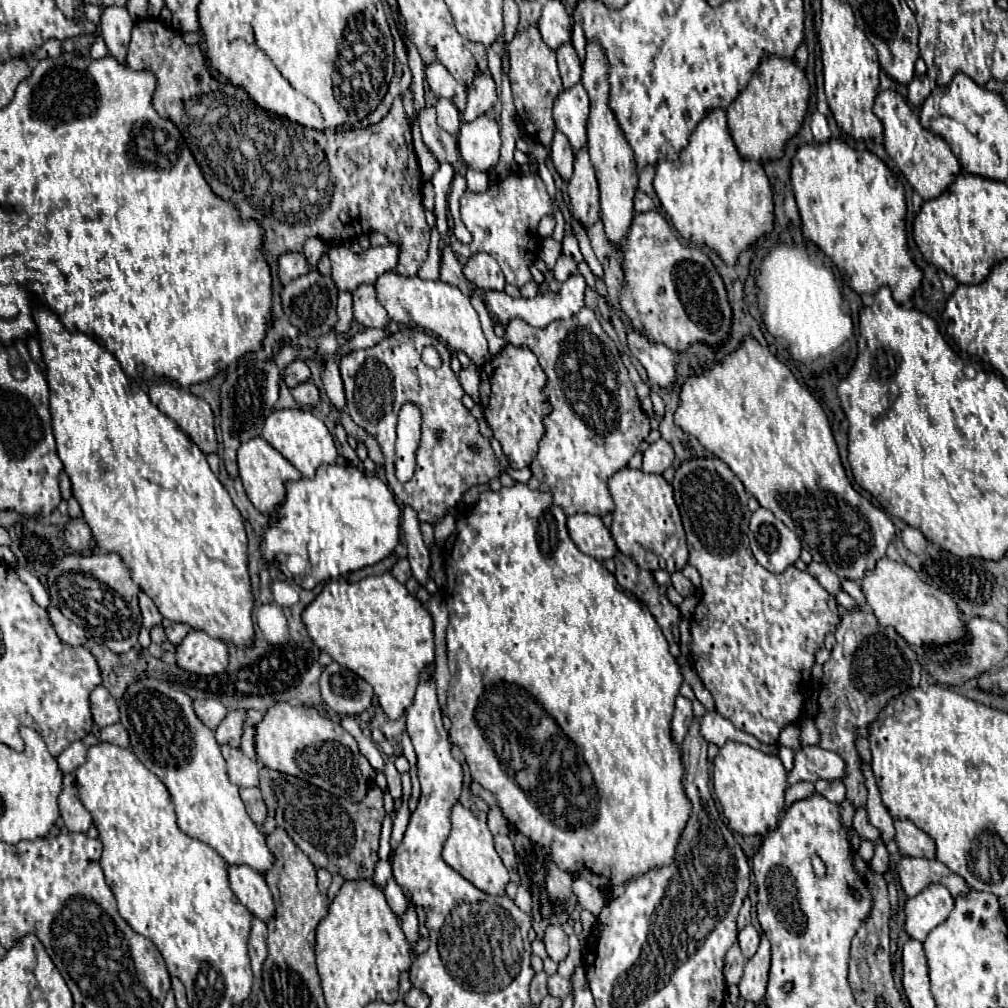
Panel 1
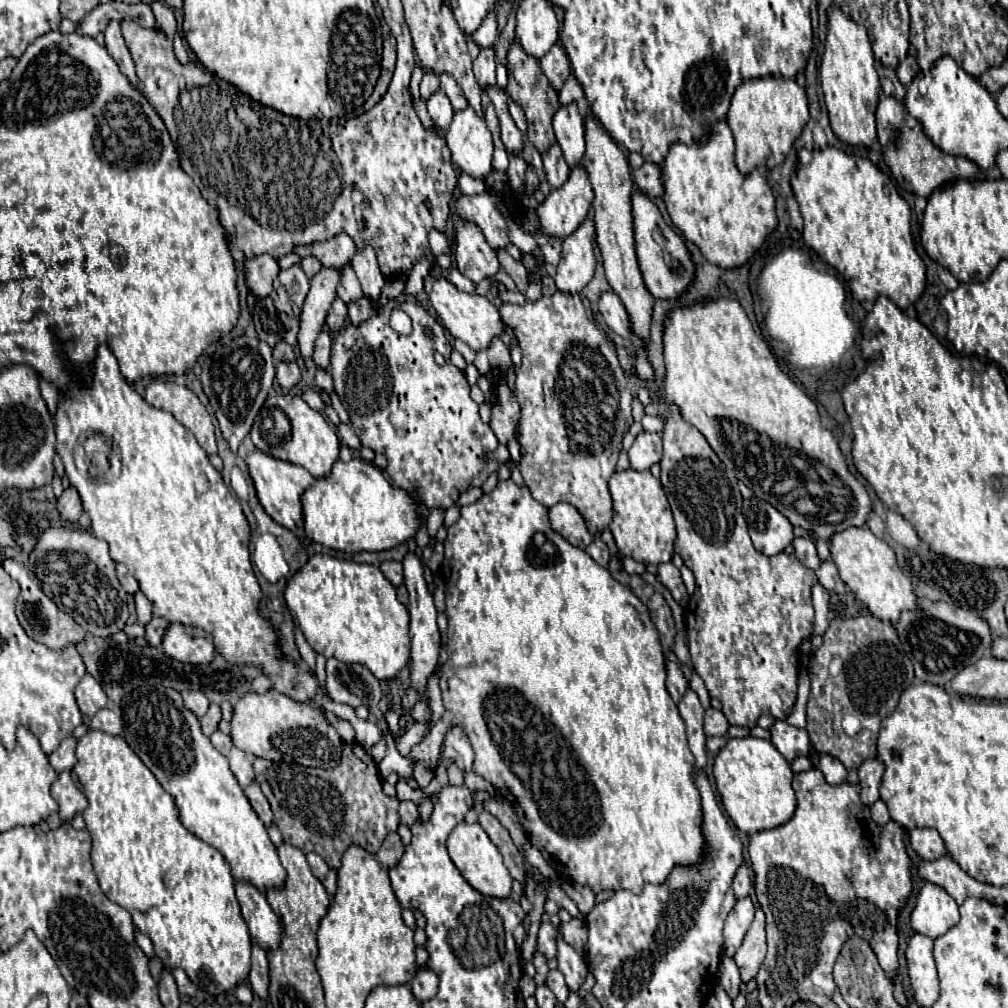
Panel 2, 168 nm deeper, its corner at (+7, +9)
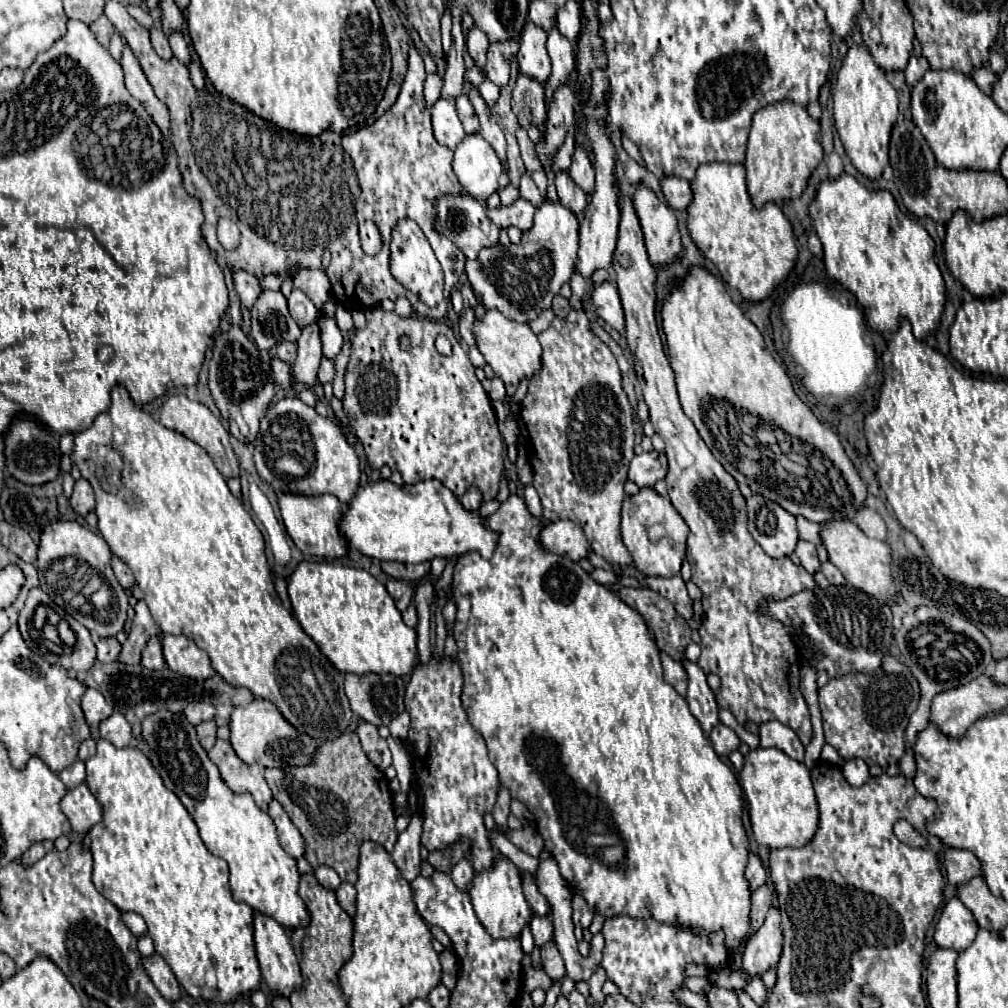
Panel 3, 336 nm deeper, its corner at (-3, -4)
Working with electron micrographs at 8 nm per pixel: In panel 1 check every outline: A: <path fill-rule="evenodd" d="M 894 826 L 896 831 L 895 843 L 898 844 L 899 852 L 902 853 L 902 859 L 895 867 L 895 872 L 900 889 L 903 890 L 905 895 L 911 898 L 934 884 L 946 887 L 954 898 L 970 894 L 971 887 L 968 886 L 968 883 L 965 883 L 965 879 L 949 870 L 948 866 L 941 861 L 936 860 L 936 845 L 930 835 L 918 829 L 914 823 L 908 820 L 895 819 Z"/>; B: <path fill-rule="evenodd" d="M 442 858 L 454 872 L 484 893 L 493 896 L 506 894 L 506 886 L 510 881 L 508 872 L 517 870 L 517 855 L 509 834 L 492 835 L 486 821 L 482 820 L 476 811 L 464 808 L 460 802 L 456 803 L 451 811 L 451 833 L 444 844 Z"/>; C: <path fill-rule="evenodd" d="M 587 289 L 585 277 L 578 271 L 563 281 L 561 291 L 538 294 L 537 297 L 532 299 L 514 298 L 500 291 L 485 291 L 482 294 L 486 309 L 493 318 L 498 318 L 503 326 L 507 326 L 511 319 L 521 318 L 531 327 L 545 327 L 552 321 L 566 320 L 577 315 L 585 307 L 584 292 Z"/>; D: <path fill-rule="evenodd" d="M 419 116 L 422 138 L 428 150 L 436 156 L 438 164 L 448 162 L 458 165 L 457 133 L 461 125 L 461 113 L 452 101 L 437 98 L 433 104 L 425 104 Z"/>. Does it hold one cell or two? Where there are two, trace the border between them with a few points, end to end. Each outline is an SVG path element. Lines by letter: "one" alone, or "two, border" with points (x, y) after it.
A: two, border (902, 856), (907, 855), (935, 860)
B: two, border (493, 835), (494, 849), (509, 870)
C: one
D: two, border (435, 104), (436, 121), (455, 137)

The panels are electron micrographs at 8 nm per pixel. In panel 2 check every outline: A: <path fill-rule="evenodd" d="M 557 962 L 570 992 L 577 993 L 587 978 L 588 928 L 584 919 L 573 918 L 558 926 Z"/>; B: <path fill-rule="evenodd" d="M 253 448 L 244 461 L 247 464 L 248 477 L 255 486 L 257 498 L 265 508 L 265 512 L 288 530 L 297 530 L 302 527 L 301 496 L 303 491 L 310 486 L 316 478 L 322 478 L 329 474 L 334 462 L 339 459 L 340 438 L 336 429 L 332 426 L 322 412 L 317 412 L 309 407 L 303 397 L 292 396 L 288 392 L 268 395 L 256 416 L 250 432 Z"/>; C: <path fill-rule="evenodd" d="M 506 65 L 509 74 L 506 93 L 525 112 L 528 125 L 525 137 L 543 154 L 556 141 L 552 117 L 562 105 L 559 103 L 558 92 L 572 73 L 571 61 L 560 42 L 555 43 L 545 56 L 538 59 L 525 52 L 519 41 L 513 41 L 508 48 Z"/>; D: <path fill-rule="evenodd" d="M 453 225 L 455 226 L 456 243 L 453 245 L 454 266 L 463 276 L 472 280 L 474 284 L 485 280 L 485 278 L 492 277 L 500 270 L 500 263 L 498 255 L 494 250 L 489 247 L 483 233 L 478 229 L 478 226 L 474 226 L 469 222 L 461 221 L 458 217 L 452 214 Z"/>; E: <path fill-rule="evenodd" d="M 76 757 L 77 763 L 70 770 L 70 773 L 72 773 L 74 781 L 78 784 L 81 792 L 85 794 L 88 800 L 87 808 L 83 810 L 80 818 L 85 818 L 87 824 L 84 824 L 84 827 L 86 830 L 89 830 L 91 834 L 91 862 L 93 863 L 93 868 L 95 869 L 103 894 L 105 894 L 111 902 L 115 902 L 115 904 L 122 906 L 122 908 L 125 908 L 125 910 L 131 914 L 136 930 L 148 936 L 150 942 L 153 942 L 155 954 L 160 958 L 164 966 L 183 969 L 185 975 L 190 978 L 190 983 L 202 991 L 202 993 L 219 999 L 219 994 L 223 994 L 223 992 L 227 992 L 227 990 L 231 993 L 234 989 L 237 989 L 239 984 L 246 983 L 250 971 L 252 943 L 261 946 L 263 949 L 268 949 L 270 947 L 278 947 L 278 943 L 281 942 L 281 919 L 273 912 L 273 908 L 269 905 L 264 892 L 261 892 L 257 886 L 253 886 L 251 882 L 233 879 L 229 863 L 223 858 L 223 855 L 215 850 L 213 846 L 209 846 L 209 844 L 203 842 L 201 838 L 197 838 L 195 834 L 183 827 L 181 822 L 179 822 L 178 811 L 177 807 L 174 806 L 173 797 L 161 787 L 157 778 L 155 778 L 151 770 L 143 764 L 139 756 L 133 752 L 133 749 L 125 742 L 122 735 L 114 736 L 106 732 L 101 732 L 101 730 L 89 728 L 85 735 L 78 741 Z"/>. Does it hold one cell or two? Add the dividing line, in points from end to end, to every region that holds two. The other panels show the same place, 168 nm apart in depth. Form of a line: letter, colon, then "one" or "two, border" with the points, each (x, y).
A: two, border (559, 933), (561, 938), (584, 958)
B: two, border (256, 448), (274, 457), (291, 461), (304, 467), (315, 478)
C: two, border (540, 59), (539, 65), (542, 73), (557, 92)
D: one
E: two, border (236, 880), (233, 884), (235, 897), (252, 942)

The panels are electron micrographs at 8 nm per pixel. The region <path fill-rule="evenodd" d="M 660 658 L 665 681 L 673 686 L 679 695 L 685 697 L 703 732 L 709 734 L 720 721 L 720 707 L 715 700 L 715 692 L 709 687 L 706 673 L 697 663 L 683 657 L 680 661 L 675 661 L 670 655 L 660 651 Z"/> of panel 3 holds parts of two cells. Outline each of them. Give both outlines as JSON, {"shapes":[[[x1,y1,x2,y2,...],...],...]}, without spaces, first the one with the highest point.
{"shapes":[[[660,651,663,676,665,681,675,688,679,695,686,695,687,691,687,672,684,670,680,661,675,661,670,655]],[[683,657,680,658,680,662,687,672,687,691,684,697,703,732,709,734,720,721,718,716,720,707,715,700,715,692,709,687,706,673,697,663]]]}

